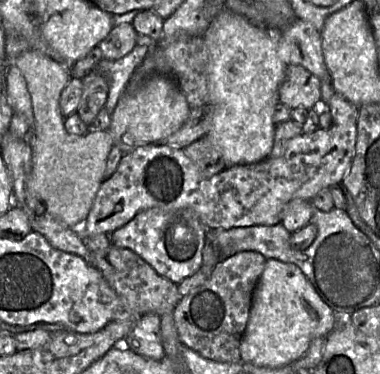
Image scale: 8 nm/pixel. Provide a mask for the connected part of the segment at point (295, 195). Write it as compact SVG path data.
M335 93L328 103L328 109L333 119L332 126L327 130L319 128L314 133L303 133L294 137L289 141L283 156L278 158L269 156L254 164L226 167L210 178L200 173L184 149L174 148L164 143L138 147L125 153L115 173L101 184L91 210L80 227L81 235L84 237L98 234L110 235L126 225L139 212L151 208L167 211L190 210L208 230L227 230L256 225L271 226L281 223L283 210L290 201L294 199L312 201L323 188L342 184L343 178L351 167L356 151L359 108Z

